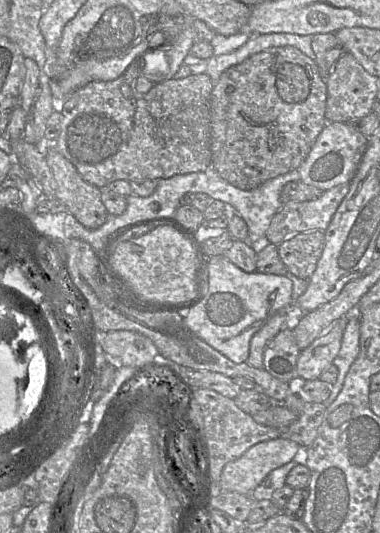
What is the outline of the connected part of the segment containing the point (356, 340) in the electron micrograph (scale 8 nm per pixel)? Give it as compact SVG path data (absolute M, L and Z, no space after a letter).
M352 313L346 317L346 325L342 336L340 350L332 362L338 369L338 377L331 387L329 397L325 402L325 406L329 406L338 396L344 384L345 376L357 358L360 351L360 320L359 317Z

